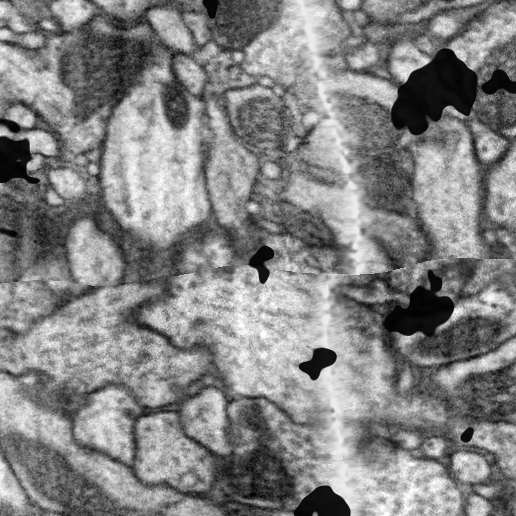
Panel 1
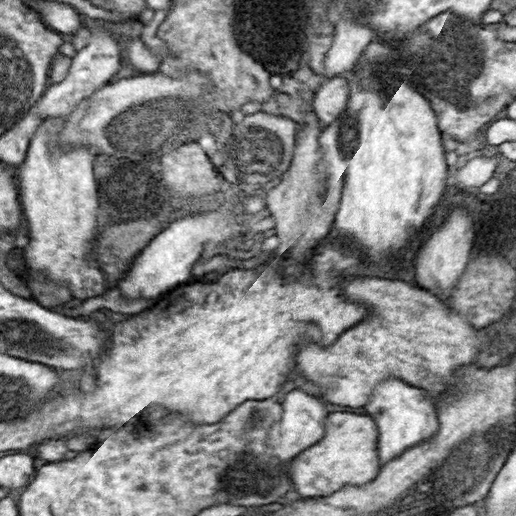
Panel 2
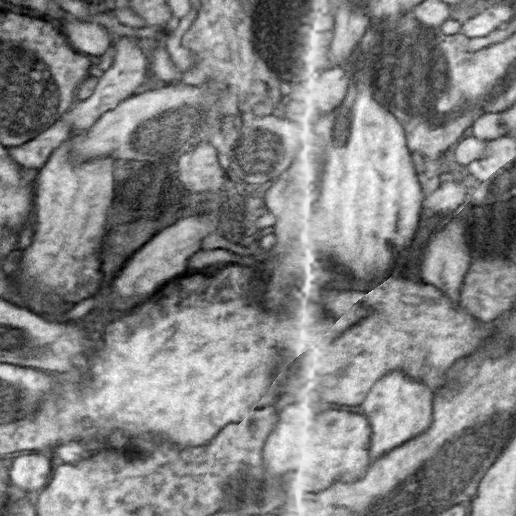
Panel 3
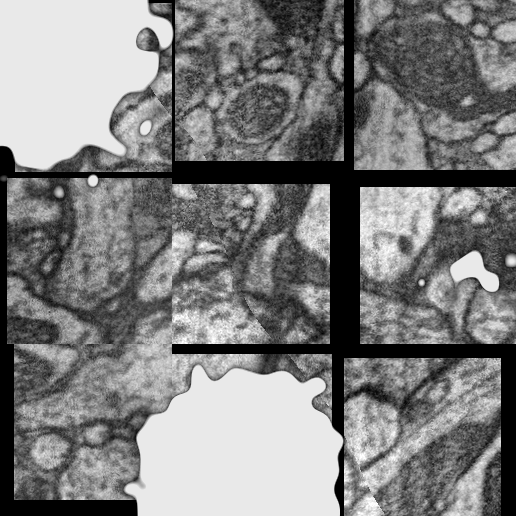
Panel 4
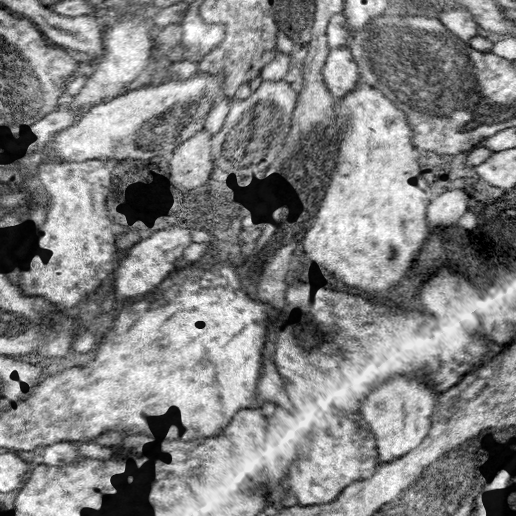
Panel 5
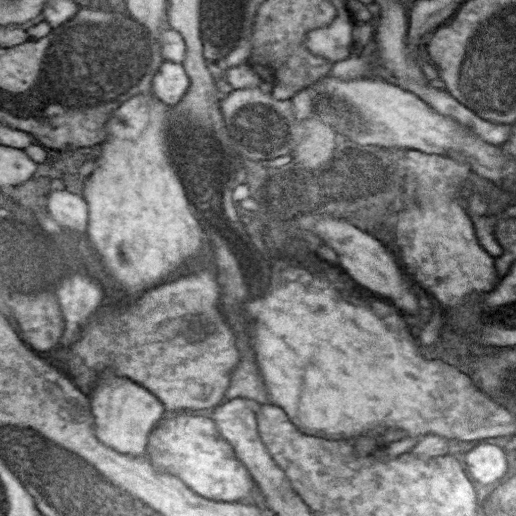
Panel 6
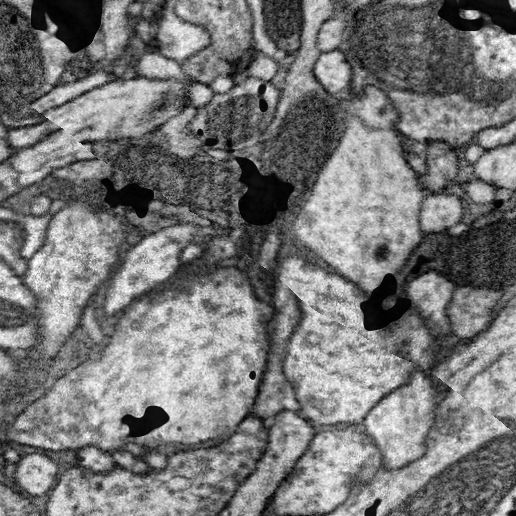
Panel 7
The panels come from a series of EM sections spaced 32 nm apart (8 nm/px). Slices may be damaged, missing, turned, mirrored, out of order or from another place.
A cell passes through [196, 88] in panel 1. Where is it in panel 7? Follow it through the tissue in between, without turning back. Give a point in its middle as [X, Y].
[332, 71]

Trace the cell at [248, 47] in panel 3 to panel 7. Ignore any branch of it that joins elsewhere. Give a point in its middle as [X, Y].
[213, 1]

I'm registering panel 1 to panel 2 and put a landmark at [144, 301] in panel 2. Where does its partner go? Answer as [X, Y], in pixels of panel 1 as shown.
[350, 289]

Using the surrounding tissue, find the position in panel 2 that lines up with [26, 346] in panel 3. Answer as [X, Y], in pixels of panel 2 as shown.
[35, 339]

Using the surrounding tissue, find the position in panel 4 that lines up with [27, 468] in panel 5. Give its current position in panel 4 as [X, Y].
[70, 448]

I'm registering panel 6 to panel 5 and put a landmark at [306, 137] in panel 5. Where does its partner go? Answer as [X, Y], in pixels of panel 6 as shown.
[204, 136]

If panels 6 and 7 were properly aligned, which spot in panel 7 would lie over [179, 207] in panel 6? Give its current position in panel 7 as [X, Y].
[321, 194]

